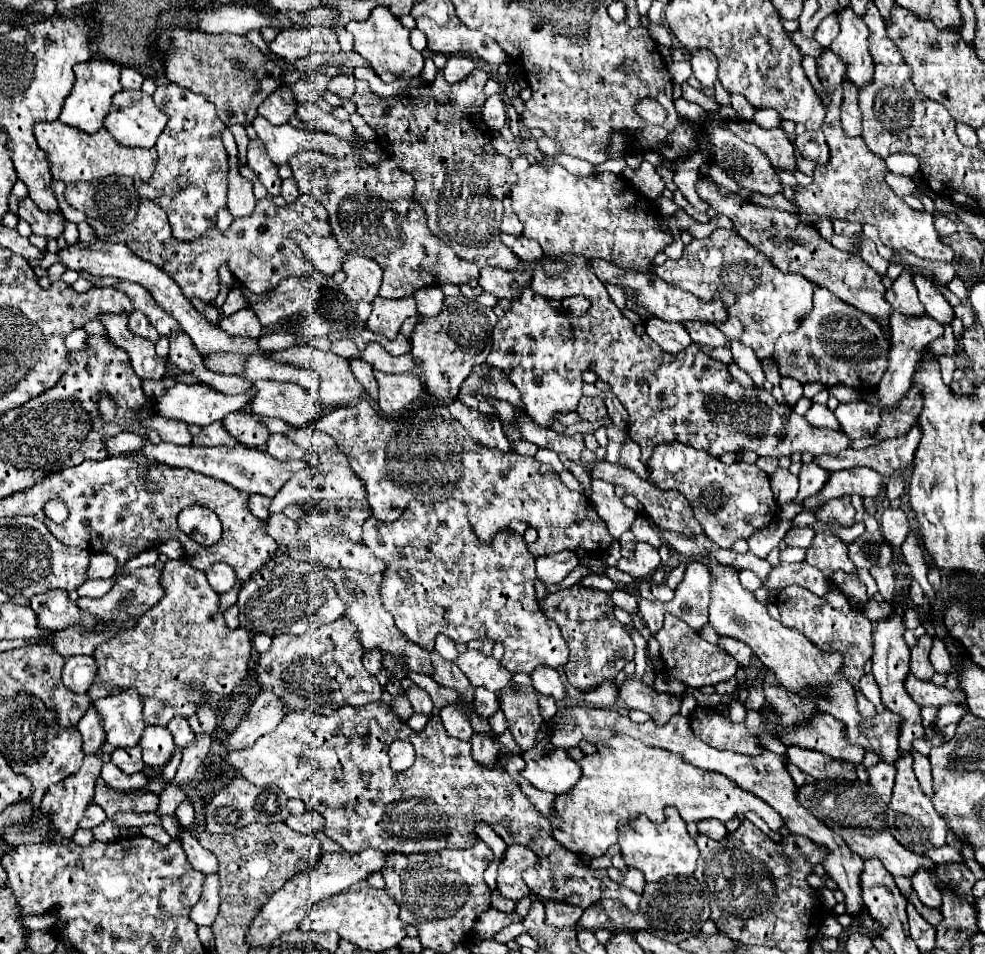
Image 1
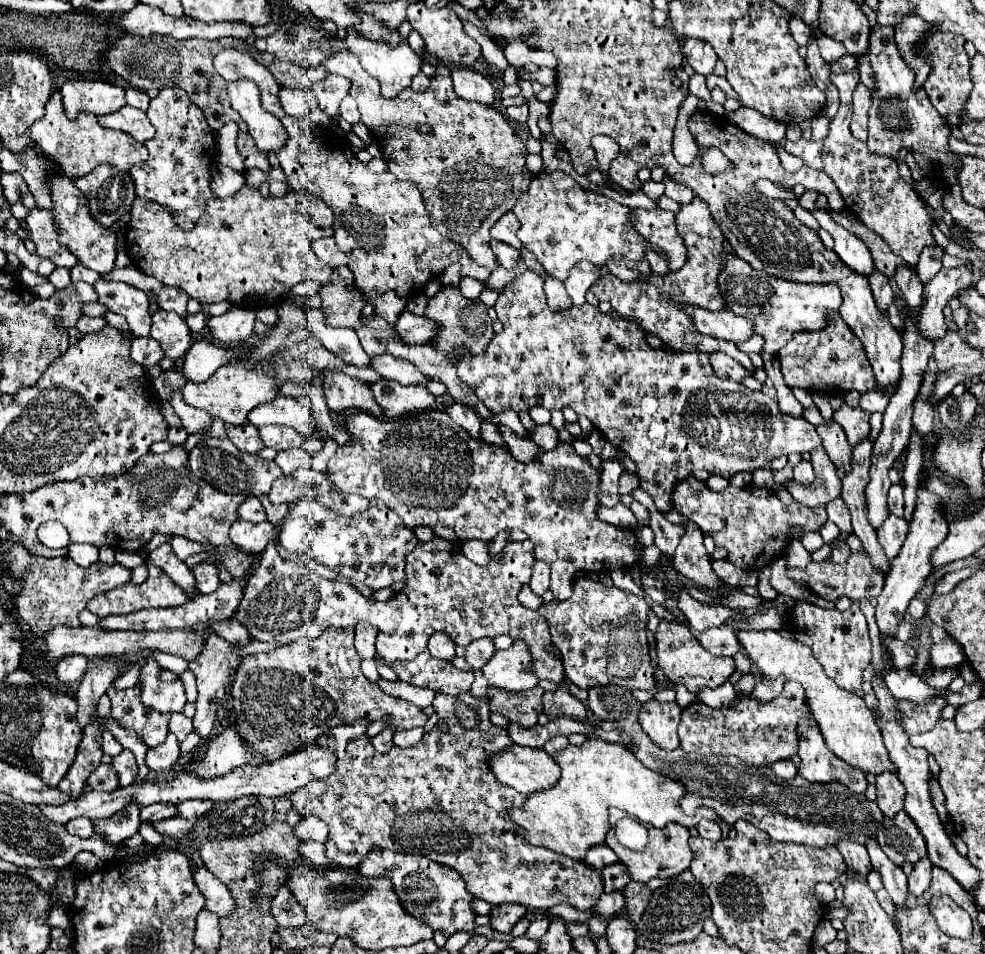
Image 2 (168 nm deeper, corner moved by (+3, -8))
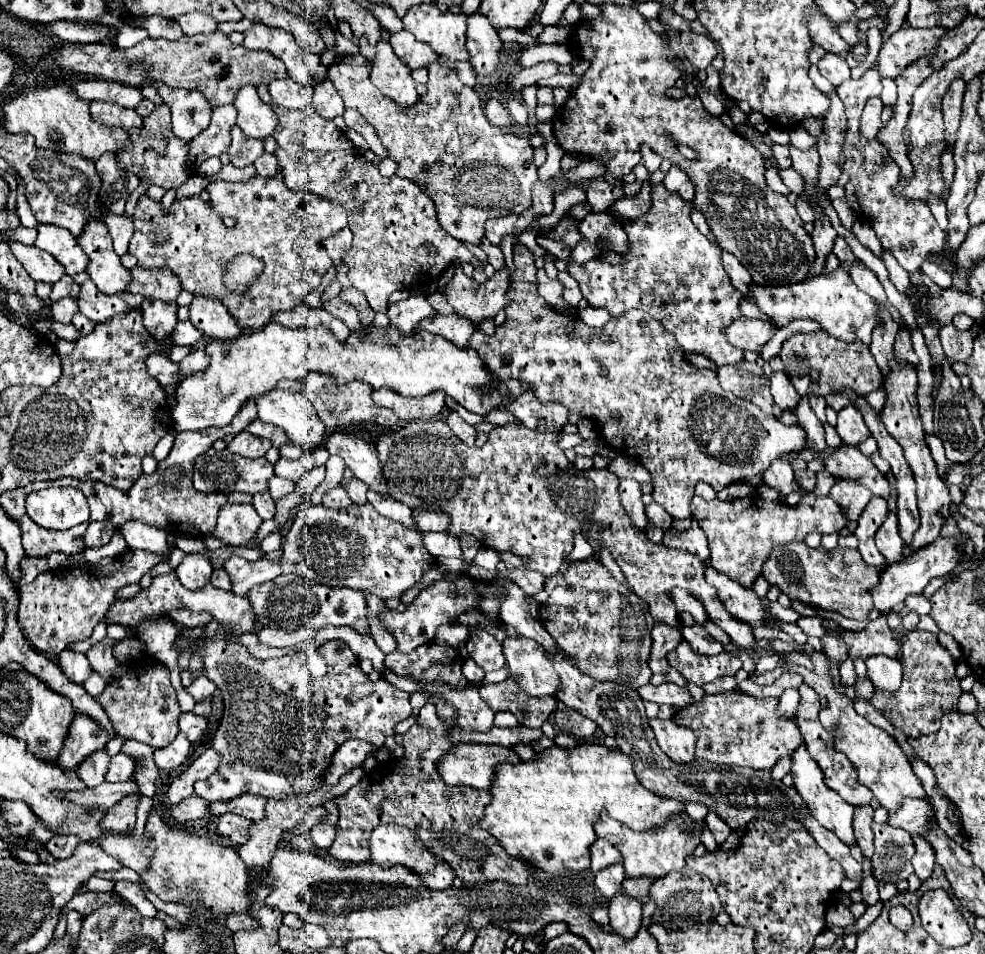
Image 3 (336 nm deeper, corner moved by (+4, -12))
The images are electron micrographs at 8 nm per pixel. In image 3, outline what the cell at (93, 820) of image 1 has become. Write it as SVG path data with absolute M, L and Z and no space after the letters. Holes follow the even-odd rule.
M68 834L68 836L54 836L52 840L46 842L46 850L56 856L58 860L66 860L70 858L70 854L74 852L74 848L78 846L80 838L74 836L74 834Z

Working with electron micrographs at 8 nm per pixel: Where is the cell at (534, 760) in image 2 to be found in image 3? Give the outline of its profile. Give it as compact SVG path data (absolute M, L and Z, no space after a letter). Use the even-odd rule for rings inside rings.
M458 744L446 758L438 770L442 772L444 782L450 786L464 784L478 790L490 792L498 764L518 764L522 758L514 750L506 750L504 746L492 744Z

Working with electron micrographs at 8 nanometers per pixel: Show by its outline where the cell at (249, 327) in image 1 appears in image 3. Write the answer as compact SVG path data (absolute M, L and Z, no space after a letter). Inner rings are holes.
M196 296L190 304L190 322L208 338L218 342L236 340L244 330L238 326L238 320L222 306L222 302L212 298Z

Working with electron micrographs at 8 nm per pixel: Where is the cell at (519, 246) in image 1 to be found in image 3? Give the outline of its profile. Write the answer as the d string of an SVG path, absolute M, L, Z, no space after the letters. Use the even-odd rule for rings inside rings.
M484 238L480 248L488 254L488 260L490 260L490 264L492 264L492 268L494 268L494 270L502 270L502 268L506 266L506 264L504 264L504 254L502 254L502 250L500 250L498 246L494 246L494 244L486 242L486 238Z

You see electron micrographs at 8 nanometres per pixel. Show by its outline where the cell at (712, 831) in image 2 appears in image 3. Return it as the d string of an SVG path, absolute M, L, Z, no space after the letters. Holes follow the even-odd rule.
M708 812L708 816L706 816L706 826L708 826L708 830L712 832L712 836L716 838L718 844L722 844L722 842L728 838L728 834L732 832L732 830L720 820L720 816L718 816L716 812Z

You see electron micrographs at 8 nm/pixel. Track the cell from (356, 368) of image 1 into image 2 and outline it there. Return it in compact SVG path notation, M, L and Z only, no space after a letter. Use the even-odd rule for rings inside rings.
M309 308L305 314L307 314L309 330L315 334L315 338L329 352L339 356L347 364L353 364L353 366L359 366L359 368L369 366L371 358L363 352L355 330L351 330L351 328L335 328L331 324L327 324L321 308Z

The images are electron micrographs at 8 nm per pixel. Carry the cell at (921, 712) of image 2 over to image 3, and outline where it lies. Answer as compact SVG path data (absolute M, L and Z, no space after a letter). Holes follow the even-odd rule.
M910 630L902 636L902 656L900 662L904 666L902 686L894 694L886 694L884 690L876 690L870 704L880 710L888 722L902 730L908 738L918 738L922 734L932 734L940 728L940 718L946 712L956 710L958 698L962 694L960 682L954 676L954 660L952 656L938 644L936 636L926 630Z

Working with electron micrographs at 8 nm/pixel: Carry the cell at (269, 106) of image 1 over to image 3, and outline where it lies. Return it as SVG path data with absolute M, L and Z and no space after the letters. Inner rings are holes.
M258 84L258 94L260 98L272 106L276 112L280 124L274 130L274 138L278 142L276 158L278 158L278 170L284 174L284 184L292 192L300 190L310 190L320 198L328 198L334 204L340 204L348 212L348 228L354 234L354 242L350 248L350 254L346 254L344 262L348 264L350 272L348 278L354 288L362 290L368 298L368 304L372 306L374 312L386 312L388 310L388 298L392 292L400 288L412 288L414 286L414 276L424 276L430 280L436 280L442 270L446 270L454 260L470 262L478 270L484 270L484 266L478 262L478 258L454 236L450 236L438 222L436 218L436 208L434 202L428 198L428 194L414 182L406 178L384 178L378 168L368 162L356 146L348 140L344 132L340 132L334 122L318 116L312 108L304 110L286 110L280 106L274 106L270 94L268 94L268 84Z

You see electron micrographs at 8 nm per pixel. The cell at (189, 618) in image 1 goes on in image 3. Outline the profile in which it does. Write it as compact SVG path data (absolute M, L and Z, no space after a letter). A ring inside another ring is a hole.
M126 522L126 526L122 526L122 536L130 548L152 552L152 554L164 554L166 556L164 562L168 562L170 548L166 542L168 534L164 530L146 526L142 522Z

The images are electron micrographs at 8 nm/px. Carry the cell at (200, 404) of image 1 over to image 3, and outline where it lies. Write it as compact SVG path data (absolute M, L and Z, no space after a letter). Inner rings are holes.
M270 322L262 330L242 334L238 340L210 342L206 346L206 354L212 358L210 366L196 376L180 380L178 384L178 402L172 408L172 422L178 432L228 426L246 402L258 400L260 396L272 392L280 380L304 378L308 372L330 376L338 384L362 380L372 388L390 388L412 398L442 390L474 414L486 414L494 406L506 404L526 428L538 432L560 432L568 418L568 410L564 406L538 402L534 394L522 394L518 400L500 398L492 390L490 394L478 394L476 390L484 390L484 386L488 386L492 380L478 354L470 348L456 348L448 340L426 332L400 336L394 328L370 326L360 334L350 334L346 344L342 344L326 328L292 330Z

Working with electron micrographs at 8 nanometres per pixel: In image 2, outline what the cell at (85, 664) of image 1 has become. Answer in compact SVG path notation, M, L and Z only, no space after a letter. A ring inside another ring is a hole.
M67 656L57 662L55 672L65 686L71 686L71 684L81 682L81 678L87 670L87 662L89 662L89 658L83 658L83 656Z

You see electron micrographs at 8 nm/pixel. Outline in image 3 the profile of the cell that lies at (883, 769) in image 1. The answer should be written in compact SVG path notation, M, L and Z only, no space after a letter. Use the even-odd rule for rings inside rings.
M906 798L896 812L888 812L888 824L904 828L910 834L920 834L930 828L934 808L928 800Z

